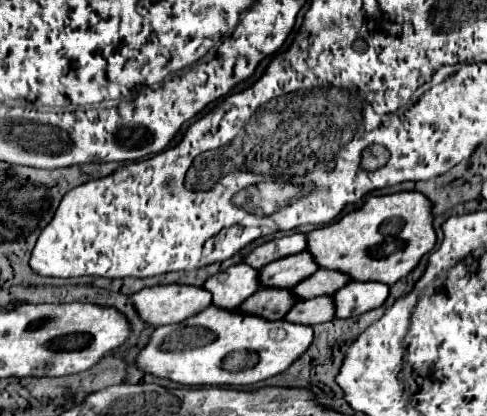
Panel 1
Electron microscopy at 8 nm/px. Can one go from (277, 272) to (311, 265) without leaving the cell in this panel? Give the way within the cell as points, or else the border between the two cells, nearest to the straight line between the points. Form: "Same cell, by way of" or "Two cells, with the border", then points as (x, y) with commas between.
Same cell, by way of (294, 274)

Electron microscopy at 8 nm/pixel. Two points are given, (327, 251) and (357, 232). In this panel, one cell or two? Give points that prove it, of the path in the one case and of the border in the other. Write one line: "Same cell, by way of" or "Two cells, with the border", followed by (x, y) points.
Same cell, by way of (346, 243)

